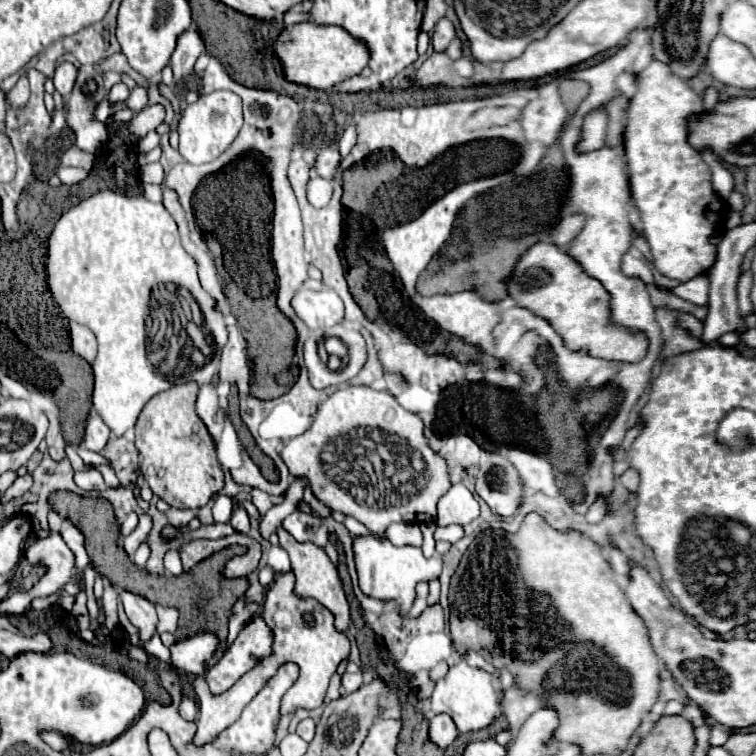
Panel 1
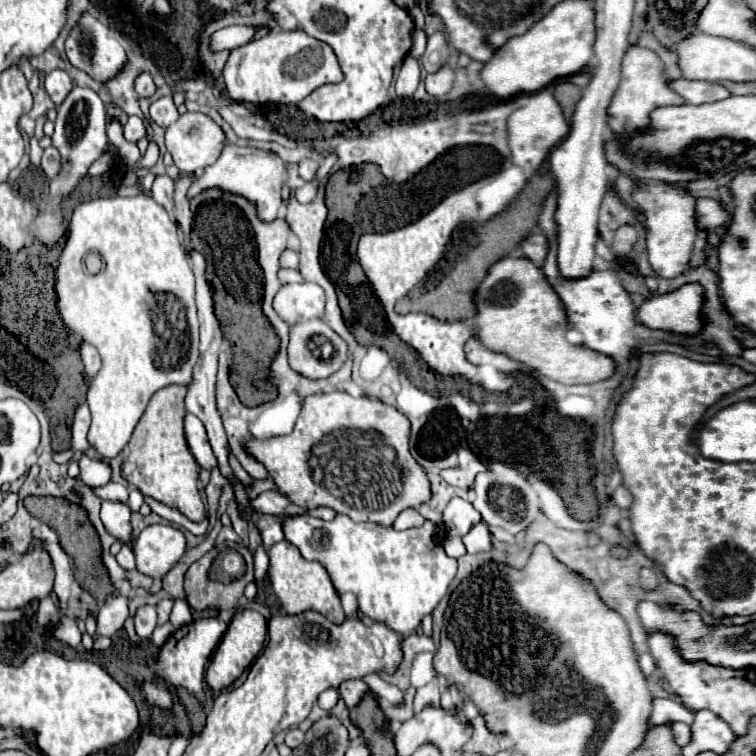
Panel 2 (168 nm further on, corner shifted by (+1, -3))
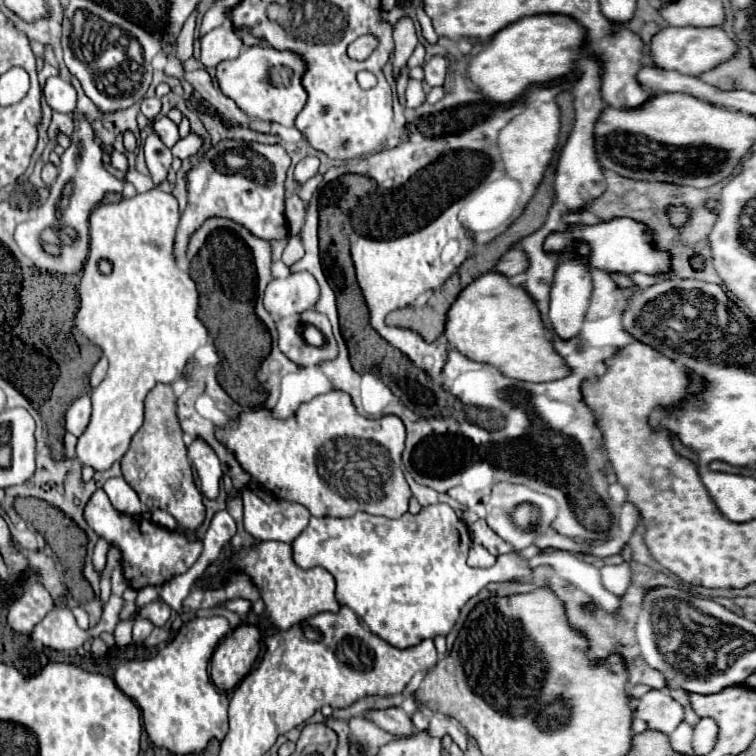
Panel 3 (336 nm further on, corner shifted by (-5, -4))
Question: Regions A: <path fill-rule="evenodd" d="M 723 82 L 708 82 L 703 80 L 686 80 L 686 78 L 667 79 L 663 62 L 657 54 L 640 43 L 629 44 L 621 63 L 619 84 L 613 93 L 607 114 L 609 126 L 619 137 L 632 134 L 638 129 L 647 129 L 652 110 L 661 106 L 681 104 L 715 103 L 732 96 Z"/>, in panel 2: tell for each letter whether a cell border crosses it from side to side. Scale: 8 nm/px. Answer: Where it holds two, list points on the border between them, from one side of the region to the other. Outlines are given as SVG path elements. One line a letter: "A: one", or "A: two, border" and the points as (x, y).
A: two, border (668, 79), (666, 83), (685, 102)

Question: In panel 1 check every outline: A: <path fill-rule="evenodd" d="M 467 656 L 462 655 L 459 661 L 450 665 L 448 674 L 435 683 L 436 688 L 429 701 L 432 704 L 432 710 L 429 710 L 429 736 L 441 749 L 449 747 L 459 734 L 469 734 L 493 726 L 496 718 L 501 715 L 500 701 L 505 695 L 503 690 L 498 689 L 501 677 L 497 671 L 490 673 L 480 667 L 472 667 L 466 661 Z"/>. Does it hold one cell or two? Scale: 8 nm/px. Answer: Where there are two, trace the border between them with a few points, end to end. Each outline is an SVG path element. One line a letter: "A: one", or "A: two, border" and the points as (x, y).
A: two, border (430, 713), (446, 713), (453, 721), (459, 733)

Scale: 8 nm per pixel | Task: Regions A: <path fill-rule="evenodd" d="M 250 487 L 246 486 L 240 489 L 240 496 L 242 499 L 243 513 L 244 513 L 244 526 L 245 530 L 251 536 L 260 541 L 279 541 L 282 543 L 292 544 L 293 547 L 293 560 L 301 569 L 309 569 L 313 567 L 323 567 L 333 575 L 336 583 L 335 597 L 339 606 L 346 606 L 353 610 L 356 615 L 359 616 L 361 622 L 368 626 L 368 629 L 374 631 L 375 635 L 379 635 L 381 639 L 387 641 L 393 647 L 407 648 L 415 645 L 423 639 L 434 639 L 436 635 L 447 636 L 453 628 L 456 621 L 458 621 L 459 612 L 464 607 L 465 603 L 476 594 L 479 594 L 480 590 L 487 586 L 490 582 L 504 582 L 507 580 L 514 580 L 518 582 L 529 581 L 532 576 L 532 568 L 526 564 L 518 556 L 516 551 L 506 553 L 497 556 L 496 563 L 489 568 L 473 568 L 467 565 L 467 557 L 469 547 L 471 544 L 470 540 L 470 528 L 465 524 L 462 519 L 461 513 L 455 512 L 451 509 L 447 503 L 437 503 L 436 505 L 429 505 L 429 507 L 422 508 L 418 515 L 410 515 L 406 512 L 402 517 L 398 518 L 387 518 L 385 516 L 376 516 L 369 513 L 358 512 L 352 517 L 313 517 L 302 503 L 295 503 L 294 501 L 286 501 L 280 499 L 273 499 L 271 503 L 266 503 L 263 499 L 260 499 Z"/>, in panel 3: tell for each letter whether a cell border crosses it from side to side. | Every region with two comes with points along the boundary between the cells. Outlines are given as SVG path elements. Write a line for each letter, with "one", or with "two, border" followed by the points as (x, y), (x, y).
A: two, border (311, 516), (306, 526), (292, 543)

